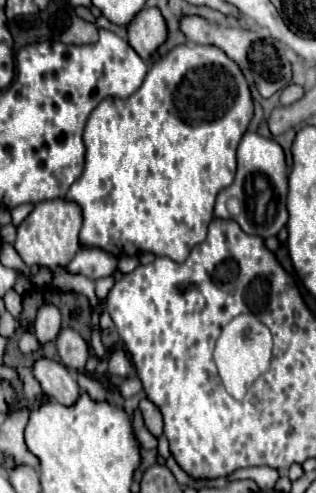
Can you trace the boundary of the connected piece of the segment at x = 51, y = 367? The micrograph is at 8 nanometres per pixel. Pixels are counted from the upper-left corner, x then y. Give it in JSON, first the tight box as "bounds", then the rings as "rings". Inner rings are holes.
{"bounds":[34,358,82,406],"rings":[[[40,358],[34,364],[34,376],[40,380],[42,390],[64,406],[74,406],[82,394],[72,372],[60,362]]]}

